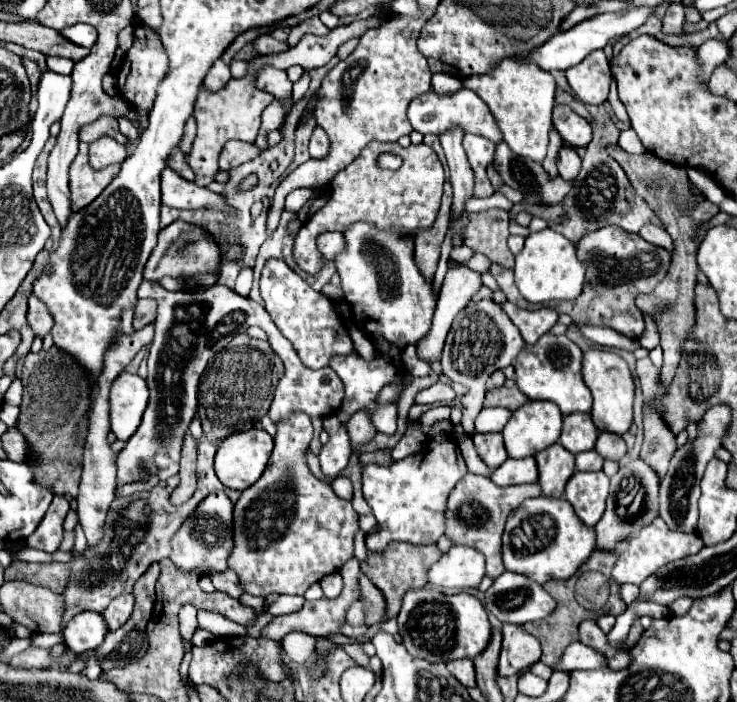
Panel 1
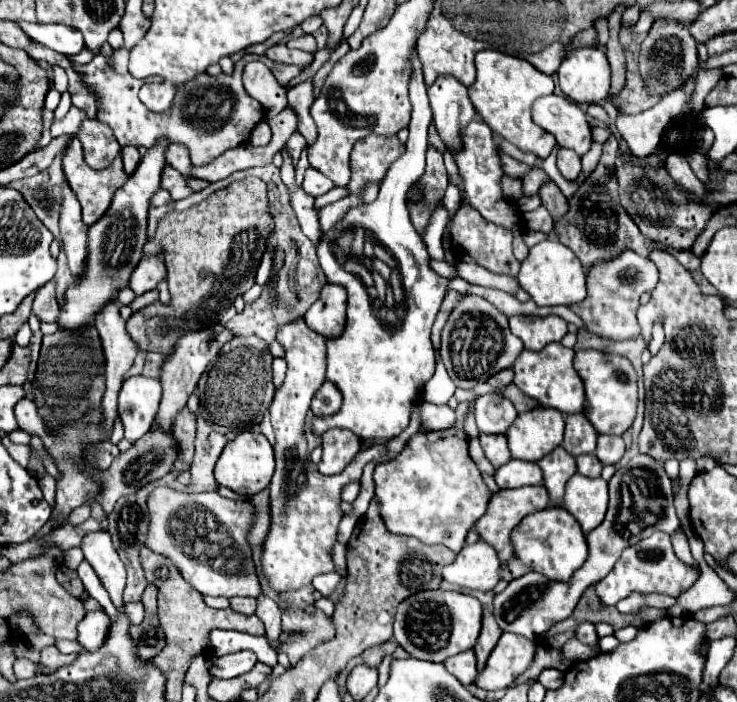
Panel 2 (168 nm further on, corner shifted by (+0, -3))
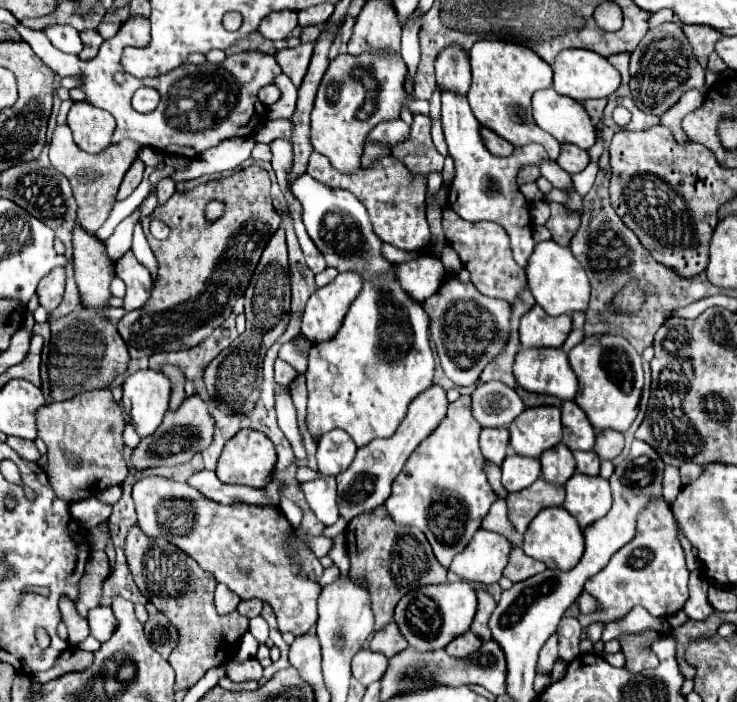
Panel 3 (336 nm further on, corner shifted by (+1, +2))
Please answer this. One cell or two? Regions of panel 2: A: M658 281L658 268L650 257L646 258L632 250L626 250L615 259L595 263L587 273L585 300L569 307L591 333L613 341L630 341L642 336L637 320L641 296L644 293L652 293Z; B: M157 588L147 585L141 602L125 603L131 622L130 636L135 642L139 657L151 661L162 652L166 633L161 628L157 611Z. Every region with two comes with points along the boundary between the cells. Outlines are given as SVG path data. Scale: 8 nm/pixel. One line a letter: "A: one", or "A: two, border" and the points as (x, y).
A: one
B: two, border (141, 601), (144, 616), (140, 622), (131, 625)

